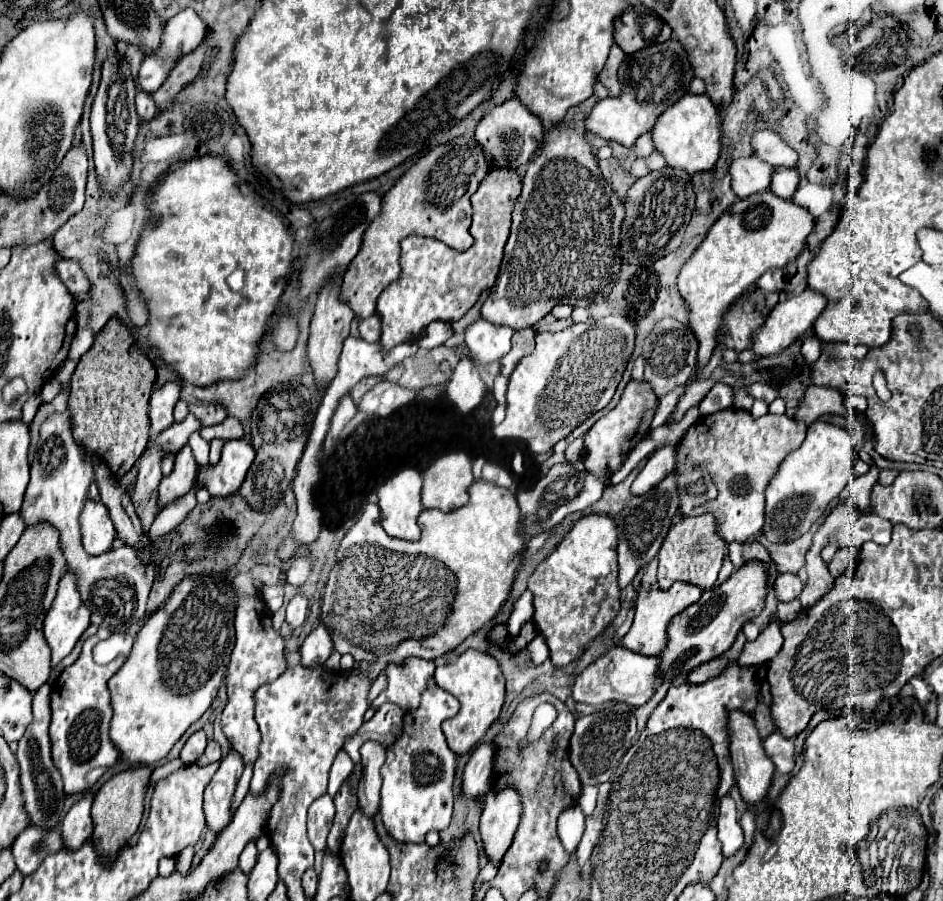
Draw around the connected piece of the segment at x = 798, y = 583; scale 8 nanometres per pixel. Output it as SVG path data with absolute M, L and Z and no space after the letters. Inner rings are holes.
M781 573L775 579L773 589L775 589L775 595L779 601L793 601L799 597L799 593L803 589L803 581L793 573Z

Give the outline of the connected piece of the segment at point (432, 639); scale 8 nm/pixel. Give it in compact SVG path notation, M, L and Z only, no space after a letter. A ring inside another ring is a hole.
M475 481L469 489L469 503L443 513L437 509L425 509L419 515L419 527L421 527L421 539L419 541L405 541L405 539L395 539L391 535L387 535L379 523L379 507L375 503L367 505L367 531L359 531L357 535L357 545L349 545L349 549L345 549L343 555L339 555L339 571L331 571L327 587L325 587L325 597L323 597L323 605L321 605L321 621L327 625L331 633L331 639L335 643L335 649L339 653L349 653L353 655L355 661L367 661L371 671L369 675L375 679L379 671L385 671L389 663L403 663L407 657L421 657L421 659L435 659L445 655L447 651L455 649L463 639L467 639L469 635L473 635L475 631L479 631L485 623L489 623L505 605L505 601L509 599L511 587L515 583L515 575L517 569L523 561L523 551L525 551L525 537L521 535L521 513L519 513L519 505L515 495L509 489L491 485L491 483L483 483L483 481Z

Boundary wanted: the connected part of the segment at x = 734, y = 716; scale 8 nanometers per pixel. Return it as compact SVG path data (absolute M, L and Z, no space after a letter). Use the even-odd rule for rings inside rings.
M731 713L729 715L729 737L731 737L731 761L733 761L735 779L737 779L741 797L747 805L757 805L767 795L775 769L773 769L767 753L763 753L761 737L755 729L753 717L749 717L747 713Z

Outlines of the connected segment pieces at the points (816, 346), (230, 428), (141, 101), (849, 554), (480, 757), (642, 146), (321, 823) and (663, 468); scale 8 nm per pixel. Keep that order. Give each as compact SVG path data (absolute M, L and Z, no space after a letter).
M817 337L803 339L803 357L807 359L807 363L815 363L819 359L821 347L823 347L823 343Z
M227 417L219 425L203 427L201 429L201 437L205 441L213 441L213 439L237 439L237 437L243 437L243 429L241 429L241 423L237 419Z
M139 91L137 97L135 97L135 105L137 105L137 115L139 115L141 123L147 123L157 115L157 107L155 107L155 103L153 103L149 93Z
M837 549L835 557L831 559L829 563L829 571L833 577L839 577L849 565L851 565L851 559L855 557L855 551L853 549Z
M493 741L479 743L465 765L463 773L463 793L467 797L479 797L491 789L493 781Z
M643 133L639 139L637 139L637 145L633 147L635 149L635 153L637 153L637 157L647 157L647 155L651 155L653 151L655 151L655 145L653 145L653 139L651 139L651 133Z
M329 795L319 797L311 809L309 809L309 817L307 817L307 833L309 833L309 841L315 847L315 851L323 851L327 847L327 835L333 823L333 815L335 815L335 805L333 799Z
M665 445L661 449L657 449L645 463L645 467L641 469L641 473L637 475L637 479L631 485L631 493L633 495L643 495L647 493L651 487L655 487L659 481L665 479L665 475L669 475L677 465L677 451L675 445Z

